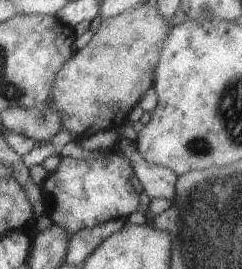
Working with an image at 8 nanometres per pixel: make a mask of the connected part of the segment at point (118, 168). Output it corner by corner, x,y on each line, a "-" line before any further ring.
111,150
86,160
61,156
57,170
49,173
40,186
44,213
69,235
109,220
127,220
140,205
140,194
131,182
133,171
131,162
121,151

